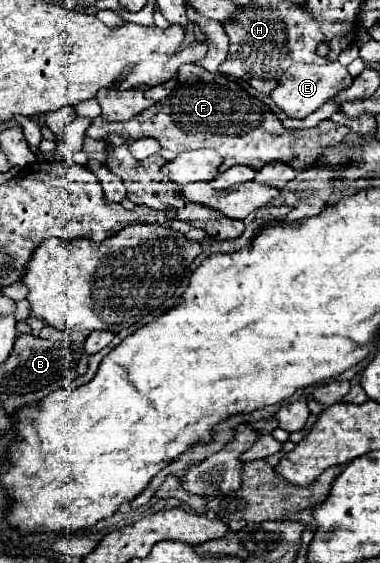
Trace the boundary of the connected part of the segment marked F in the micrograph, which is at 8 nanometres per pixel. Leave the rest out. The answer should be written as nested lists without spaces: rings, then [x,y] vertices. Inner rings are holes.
[[[184,65],[178,71],[178,85],[168,99],[124,123],[102,121],[96,117],[88,127],[88,137],[102,141],[106,141],[110,133],[128,133],[130,141],[154,137],[164,149],[174,153],[210,147],[224,157],[224,163],[220,165],[220,173],[224,173],[234,165],[260,169],[268,163],[288,163],[306,169],[320,159],[324,147],[338,145],[350,133],[348,127],[338,127],[330,119],[312,129],[284,129],[272,111],[262,109],[262,101],[250,97],[242,85],[230,81],[228,77],[212,75],[198,65]]]

